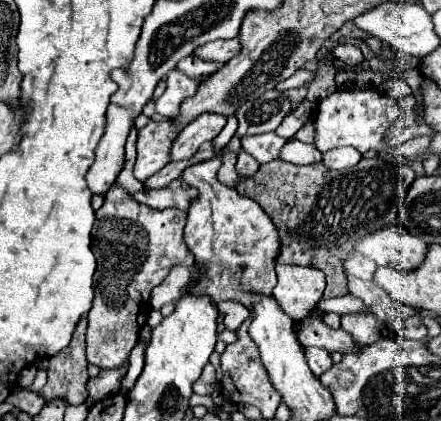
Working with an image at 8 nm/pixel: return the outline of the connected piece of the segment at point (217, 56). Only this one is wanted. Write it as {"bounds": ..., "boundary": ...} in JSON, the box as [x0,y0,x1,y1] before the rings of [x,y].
{"bounds":[191,39,241,63],"boundary":[[[229,39],[229,41],[211,41],[205,45],[199,45],[191,55],[193,57],[201,57],[203,61],[223,61],[227,63],[229,59],[233,59],[239,53],[241,45],[239,39]]]}

